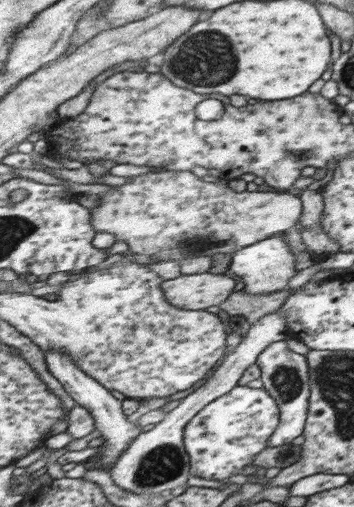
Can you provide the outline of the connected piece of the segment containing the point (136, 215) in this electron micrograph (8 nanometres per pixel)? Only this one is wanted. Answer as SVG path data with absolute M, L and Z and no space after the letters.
M151 171L129 178L128 181L119 186L113 186L112 191L101 194L101 203L91 211L91 219L93 219L93 226L95 231L105 231L105 233L111 233L115 236L117 241L125 241L128 245L128 253L137 255L149 255L156 261L184 261L188 257L201 257L217 255L217 253L234 253L239 248L251 246L257 241L262 242L263 239L279 233L281 229L287 231L289 227L293 227L297 223L297 219L301 217L301 199L295 197L293 193L287 194L283 191L275 192L263 192L263 191L243 191L243 193L233 193L233 189L229 189L228 185L221 185L215 182L205 182L201 178L195 176L191 171Z

